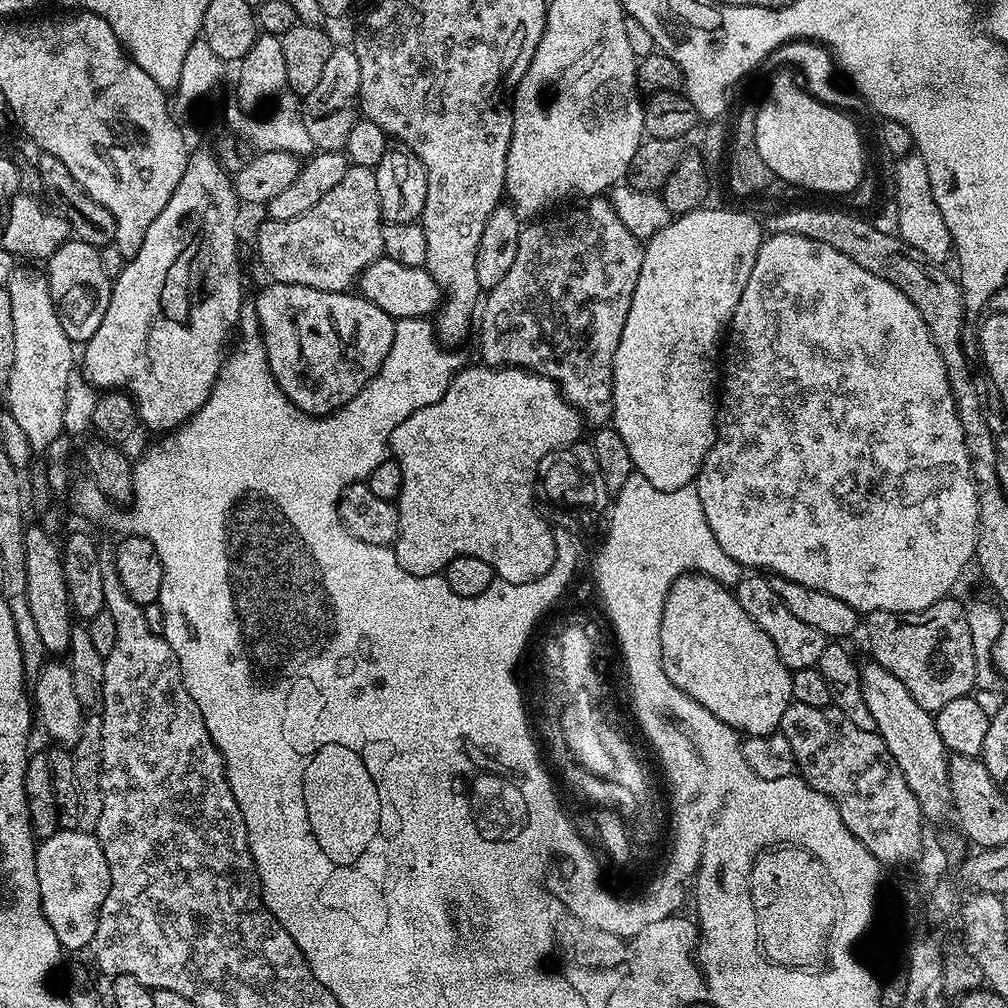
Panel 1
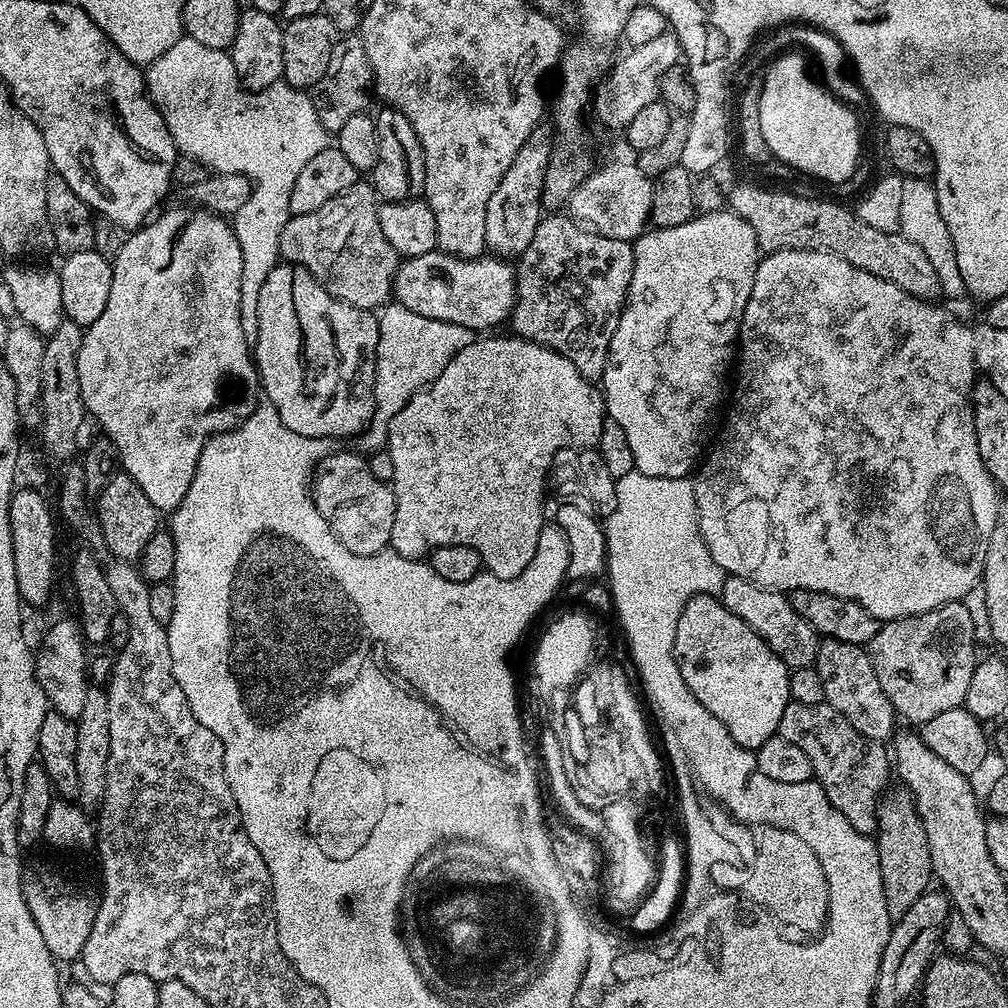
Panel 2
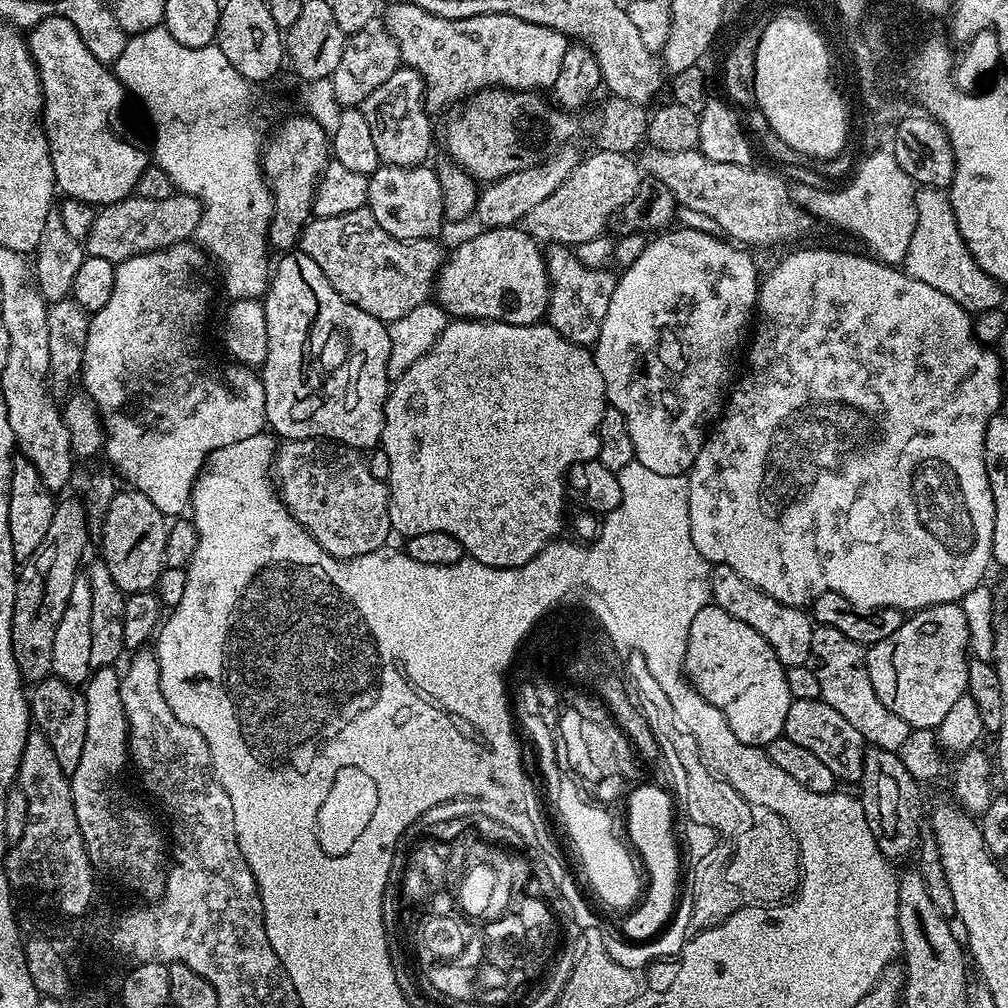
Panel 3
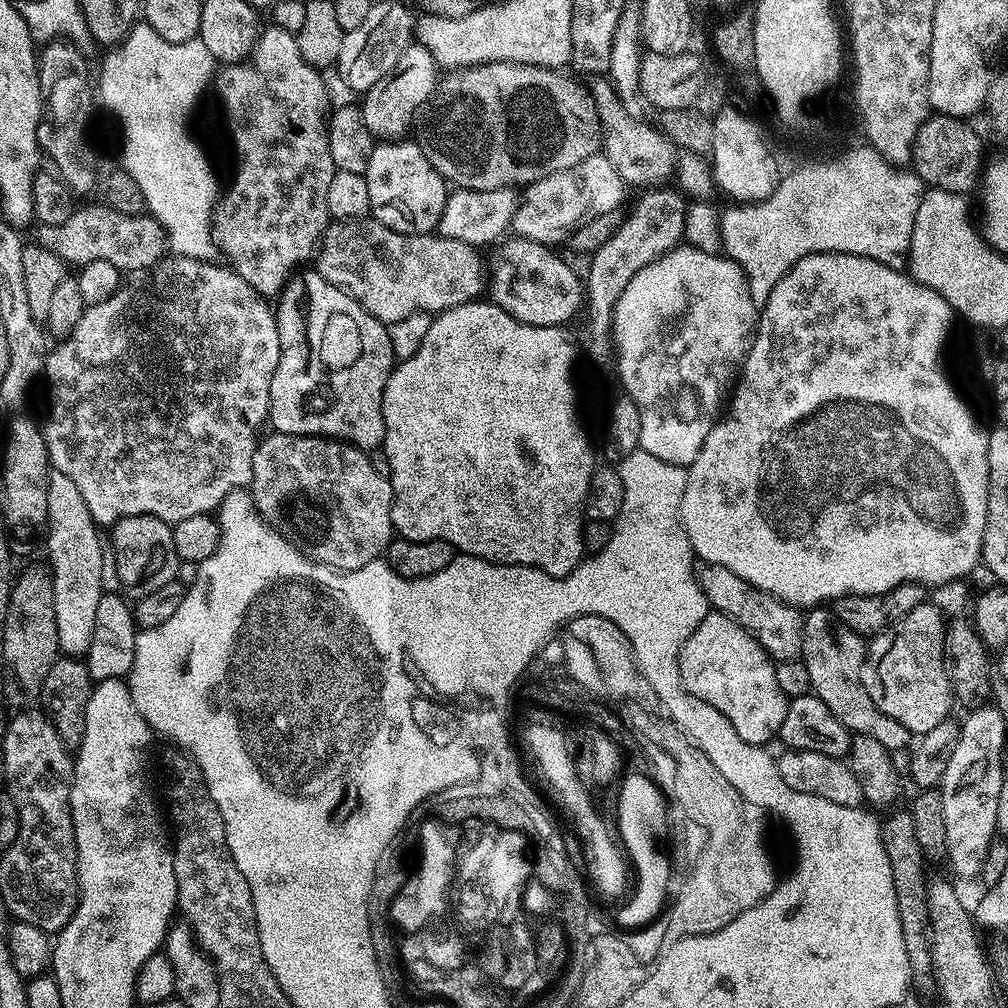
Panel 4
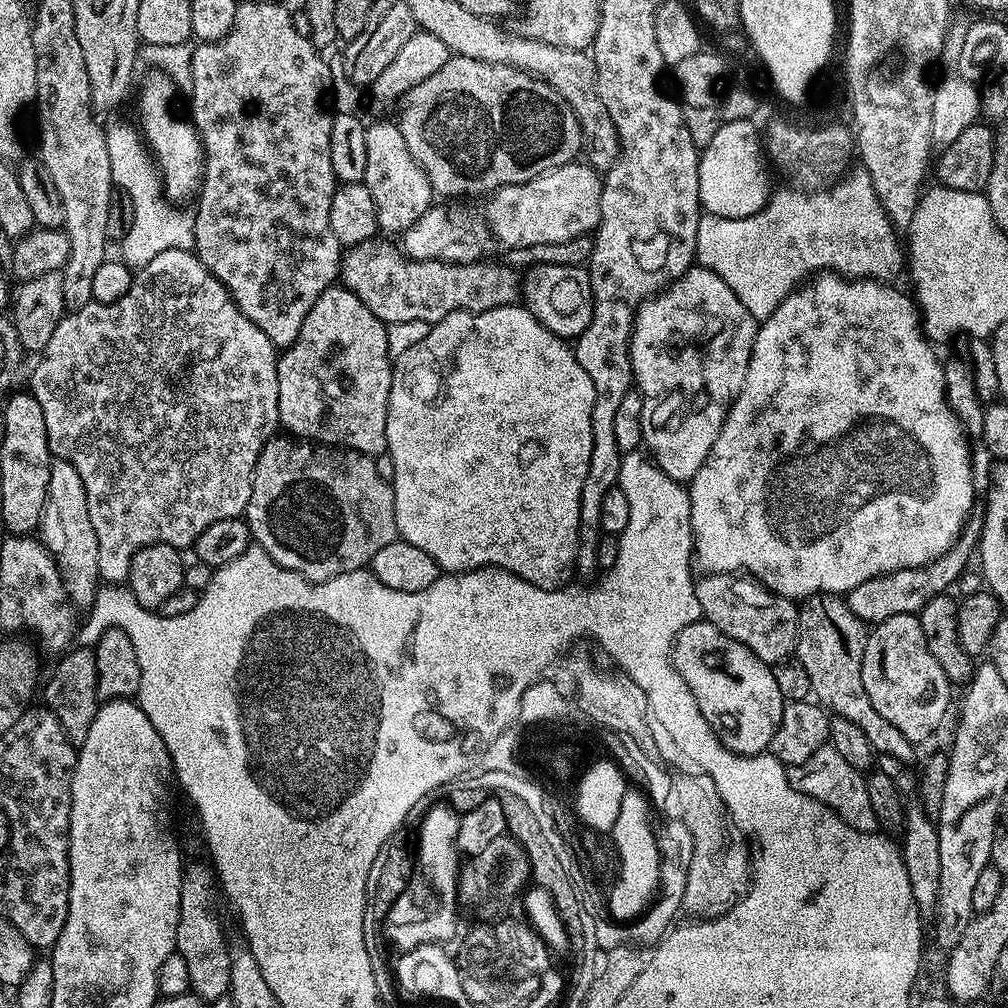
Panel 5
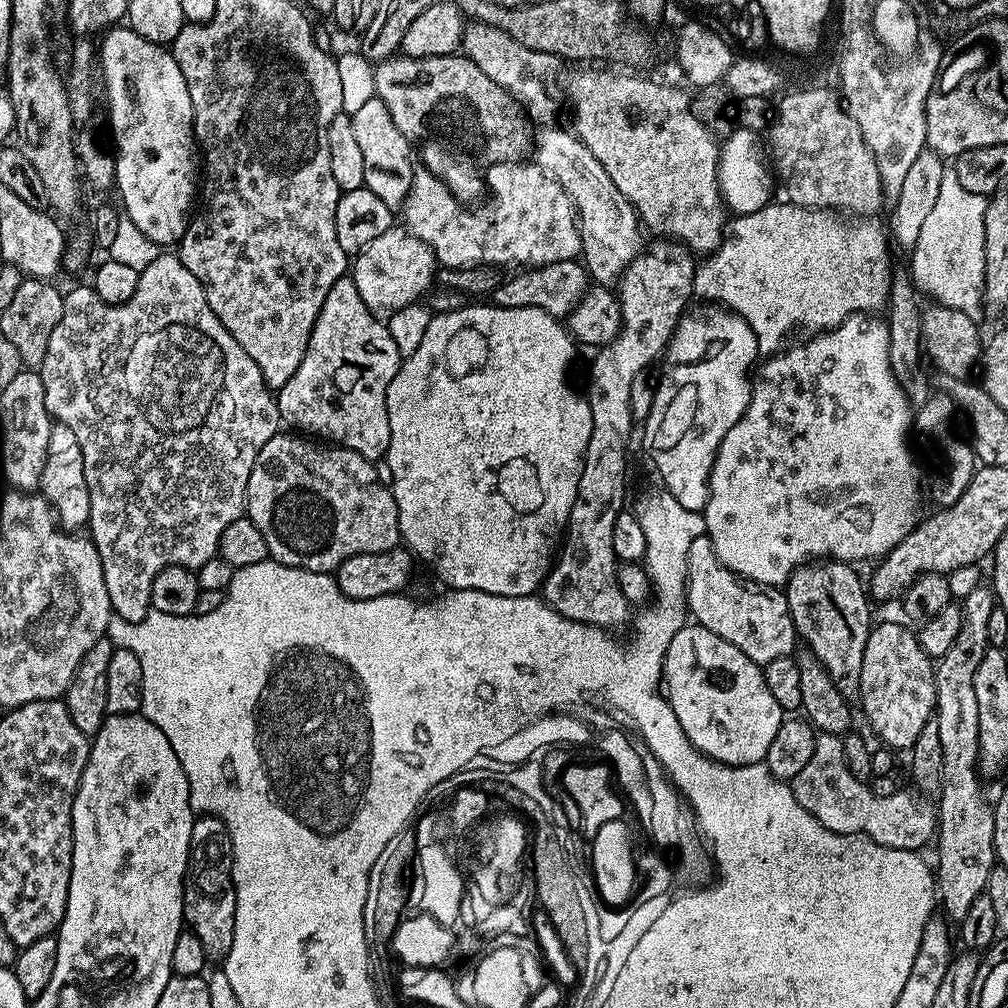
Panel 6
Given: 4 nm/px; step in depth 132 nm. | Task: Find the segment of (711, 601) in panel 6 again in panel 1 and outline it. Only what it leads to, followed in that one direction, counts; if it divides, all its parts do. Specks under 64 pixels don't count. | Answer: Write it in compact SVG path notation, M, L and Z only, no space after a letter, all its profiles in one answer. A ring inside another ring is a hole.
M744 574L734 586L734 591L738 606L742 606L742 610L746 610L746 614L750 614L750 618L754 618L758 626L762 626L762 631L770 637L770 642L774 642L774 650L778 650L778 658L782 658L782 662L789 670L797 672L803 668L815 668L818 658L822 658L822 650L826 650L830 642L829 637L814 630L814 626L808 625L807 622L800 621L785 606L782 598L774 594L771 579L760 574Z

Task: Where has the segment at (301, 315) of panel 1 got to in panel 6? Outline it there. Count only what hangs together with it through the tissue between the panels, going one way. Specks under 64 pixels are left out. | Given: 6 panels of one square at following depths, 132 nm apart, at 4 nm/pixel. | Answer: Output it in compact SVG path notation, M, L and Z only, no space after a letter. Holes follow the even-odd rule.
M346 274L330 286L298 370L275 393L280 419L285 425L293 424L297 433L349 448L367 460L385 459L390 446L386 390L401 363L387 323L369 311Z

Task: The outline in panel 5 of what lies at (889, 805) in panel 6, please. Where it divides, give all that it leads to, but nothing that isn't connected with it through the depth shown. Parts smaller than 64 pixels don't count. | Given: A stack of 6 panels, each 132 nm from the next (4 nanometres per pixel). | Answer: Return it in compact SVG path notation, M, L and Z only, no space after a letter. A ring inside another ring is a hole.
M831 746L814 750L814 754L806 758L806 762L791 765L788 768L788 781L790 786L794 786L794 790L834 810L846 824L854 826L854 830L877 831L878 821L874 814L874 806L870 806L865 773L861 769L850 766L850 762L846 762L846 758L842 758L842 754L838 754L838 750L834 750Z

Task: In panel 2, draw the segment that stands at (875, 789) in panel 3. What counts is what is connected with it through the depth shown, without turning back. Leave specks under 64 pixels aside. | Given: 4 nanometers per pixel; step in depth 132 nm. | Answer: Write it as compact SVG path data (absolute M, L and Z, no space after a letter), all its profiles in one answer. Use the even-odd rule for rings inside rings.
M903 786L887 789L880 808L876 811L874 833L878 850L878 866L882 870L882 890L886 898L886 910L893 922L900 920L922 894L929 891L934 873L930 858L930 842L926 842L926 830L916 809L916 799Z

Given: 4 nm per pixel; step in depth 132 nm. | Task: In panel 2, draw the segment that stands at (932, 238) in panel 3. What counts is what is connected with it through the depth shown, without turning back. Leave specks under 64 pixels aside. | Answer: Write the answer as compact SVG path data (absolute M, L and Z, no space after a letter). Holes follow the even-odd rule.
M928 178L902 179L902 199L900 205L901 236L910 238L914 246L919 246L926 253L926 259L934 266L938 274L940 291L945 297L965 295L962 282L962 270L958 270L958 254L954 254L954 242L950 242L950 230L946 230L946 222L942 222L942 210L938 210L938 194L935 183Z

